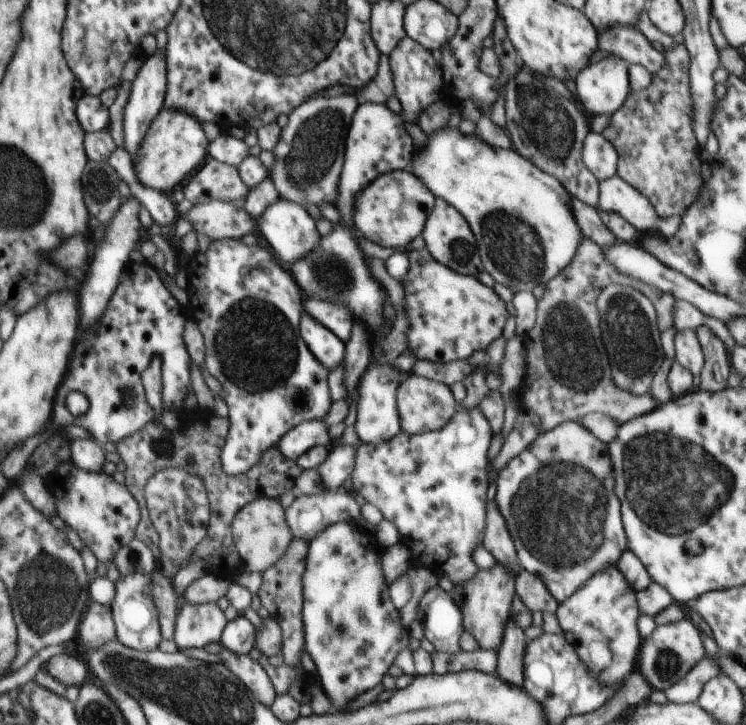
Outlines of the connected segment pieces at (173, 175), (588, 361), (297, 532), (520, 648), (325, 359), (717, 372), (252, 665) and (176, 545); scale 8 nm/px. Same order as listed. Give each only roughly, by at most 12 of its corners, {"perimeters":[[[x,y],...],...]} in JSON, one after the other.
{"perimeters":[[[162,108],[137,150],[135,175],[171,195],[202,166],[201,122]],[[584,237],[544,286],[524,342],[522,407],[542,432],[590,413],[621,425],[659,405],[613,383],[597,298],[674,295],[622,274]],[[344,489],[296,494],[285,510],[293,538],[358,522],[361,506]],[[511,616],[497,649],[495,672],[511,685],[523,684],[524,630]],[[304,313],[302,340],[332,370],[345,357],[341,338]],[[710,328],[695,331],[705,358],[699,390],[724,390],[730,353]],[[222,646],[224,666],[270,707],[275,688],[264,668],[248,654]],[[184,469],[154,473],[144,494],[172,580],[206,536],[210,496]]]}

